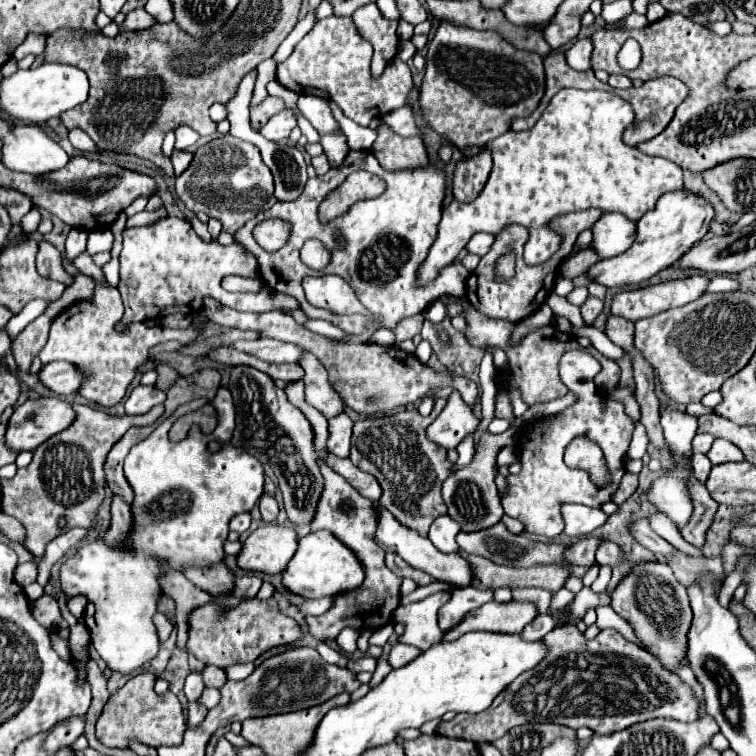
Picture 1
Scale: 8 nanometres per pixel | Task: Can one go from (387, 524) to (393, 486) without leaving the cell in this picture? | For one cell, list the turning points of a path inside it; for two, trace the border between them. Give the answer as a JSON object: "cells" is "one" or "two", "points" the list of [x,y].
{"cells":"two","points":[[378,504],[389,510],[394,515],[394,518],[398,519],[398,522],[427,537]]}

